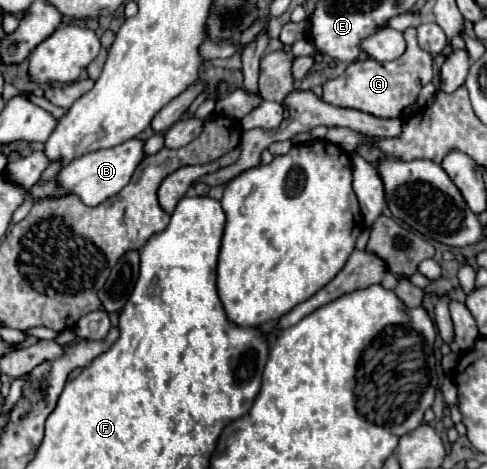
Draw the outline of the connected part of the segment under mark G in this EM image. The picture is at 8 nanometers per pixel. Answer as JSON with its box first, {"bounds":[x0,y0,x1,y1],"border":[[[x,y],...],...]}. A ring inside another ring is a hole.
{"bounds":[323,27,433,117],"border":[[[409,27],[407,29],[407,51],[399,59],[391,63],[381,63],[375,59],[349,63],[347,69],[339,77],[323,83],[323,101],[331,105],[343,105],[343,107],[367,111],[377,117],[399,117],[405,107],[417,101],[421,87],[427,85],[431,77],[433,77],[431,55],[417,45],[415,29]]]}

